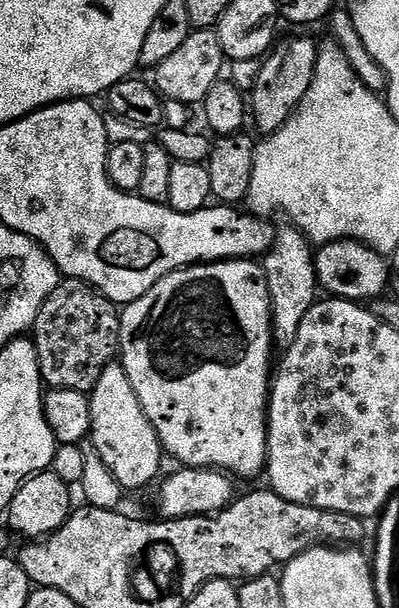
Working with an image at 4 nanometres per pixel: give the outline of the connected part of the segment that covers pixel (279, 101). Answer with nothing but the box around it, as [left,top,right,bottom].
[250,38,318,136]

